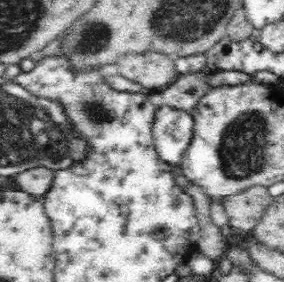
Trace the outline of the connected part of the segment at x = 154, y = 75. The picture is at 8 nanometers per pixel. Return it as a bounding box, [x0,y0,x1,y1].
[117,52,180,90]

